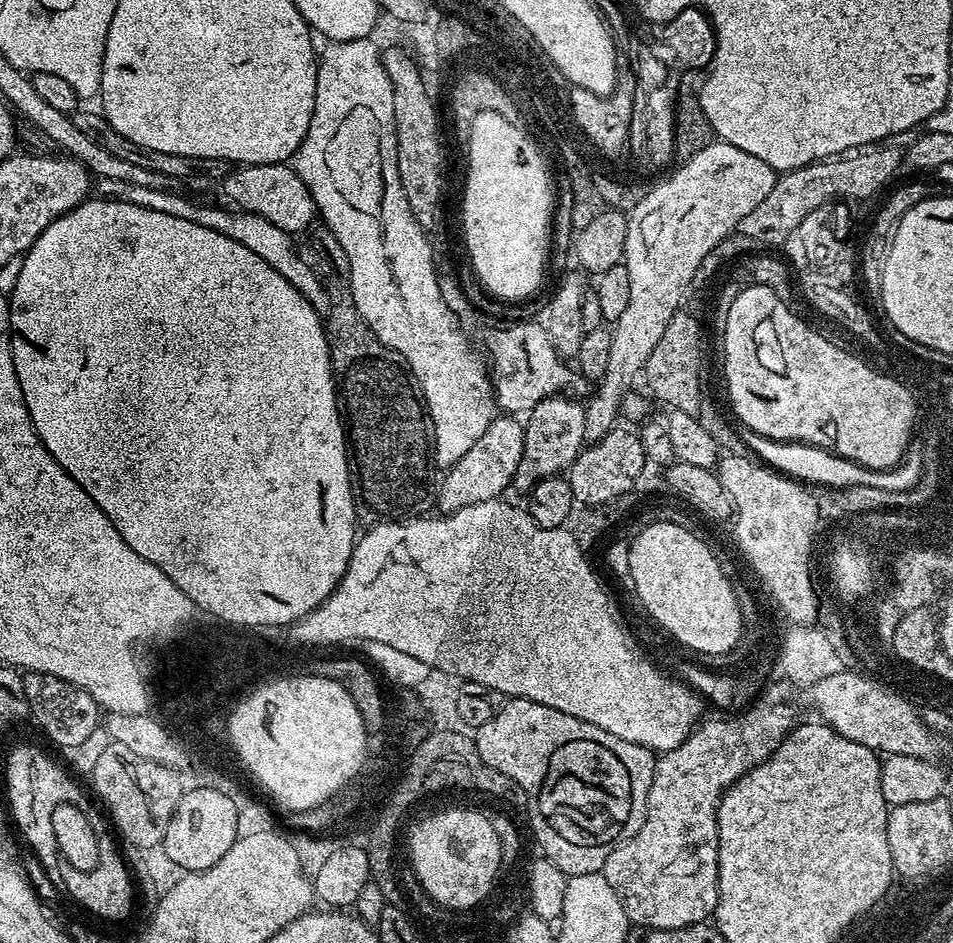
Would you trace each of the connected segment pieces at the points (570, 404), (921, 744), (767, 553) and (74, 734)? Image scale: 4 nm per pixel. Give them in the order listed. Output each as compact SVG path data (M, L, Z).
M557 394L533 405L524 422L523 452L515 470L513 489L526 494L540 481L567 471L584 448L583 405Z
M833 672L826 677L817 693L815 707L821 714L833 717L833 723L836 724L834 730L842 734L842 738L850 738L877 754L910 754L923 760L933 754L932 738L917 724L908 705L894 696L888 696L875 685L857 680L855 676Z
M721 455L718 475L722 486L732 496L734 532L740 536L744 550L752 563L763 573L788 616L797 620L810 620L813 599L810 598L803 551L808 547L806 532L813 531L815 509L811 508L813 493L803 483L797 482L772 468L744 456Z
M25 671L24 693L28 699L31 719L60 748L73 750L102 724L102 709L96 700L78 686L45 672Z

